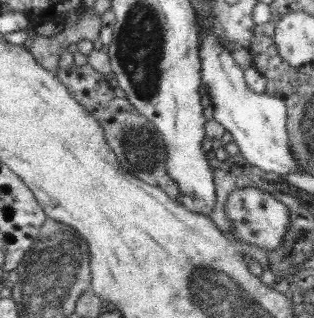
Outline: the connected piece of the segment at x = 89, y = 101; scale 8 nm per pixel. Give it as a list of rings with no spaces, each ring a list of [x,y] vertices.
[[[89,63],[82,66],[74,64],[71,68],[58,66],[56,76],[67,87],[69,94],[81,103],[81,106],[84,106],[93,118],[97,119],[103,128],[105,142],[115,154],[122,170],[139,178],[142,182],[163,190],[171,199],[180,196],[177,184],[169,178],[169,173],[165,170],[163,137],[157,132],[153,122],[149,122],[149,119],[145,119],[137,112],[133,103],[129,102],[125,94],[121,94],[121,90],[114,90],[103,75]]]

